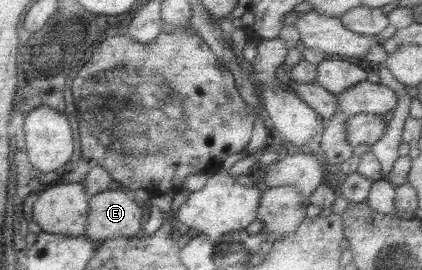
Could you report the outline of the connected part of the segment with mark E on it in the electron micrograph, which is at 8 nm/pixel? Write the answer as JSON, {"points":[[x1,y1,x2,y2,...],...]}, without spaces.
{"points":[[126,189,105,190,89,196,83,236,98,243,112,234,140,235,142,206,132,200]]}

